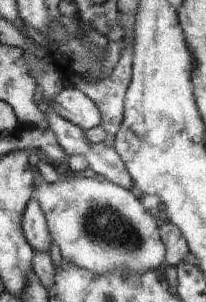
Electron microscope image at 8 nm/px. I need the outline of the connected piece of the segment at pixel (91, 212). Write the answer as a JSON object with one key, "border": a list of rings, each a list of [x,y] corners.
{"border":[[[36,172],[34,174],[34,184],[31,197],[34,198],[40,204],[41,210],[44,212],[48,229],[50,230],[51,239],[55,241],[60,248],[60,253],[66,260],[74,262],[76,265],[92,271],[92,273],[105,274],[115,269],[125,269],[129,272],[142,273],[151,269],[159,269],[165,264],[165,245],[159,234],[159,217],[152,216],[152,213],[144,207],[142,202],[137,199],[131,190],[124,189],[115,183],[108,180],[99,181],[97,178],[84,178],[79,176],[71,176],[70,178],[62,177],[56,182],[46,182],[42,177],[42,174]]]}

